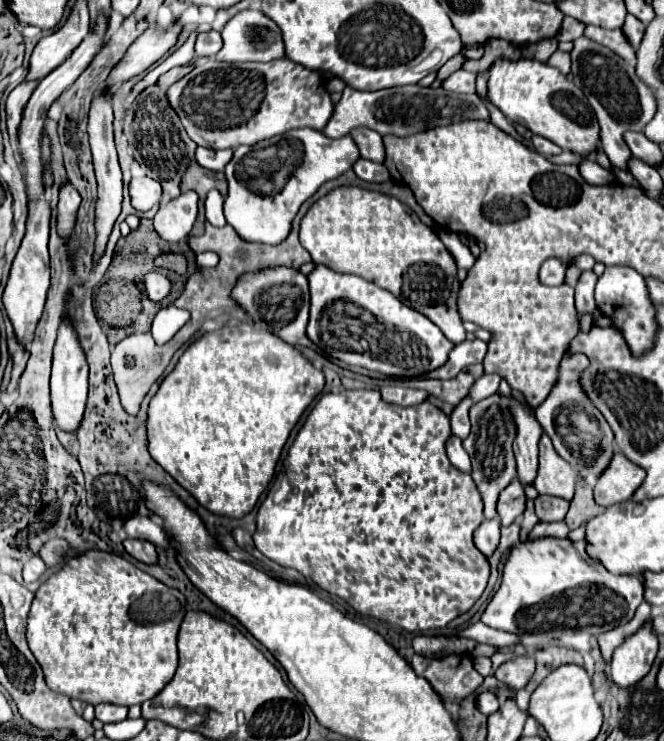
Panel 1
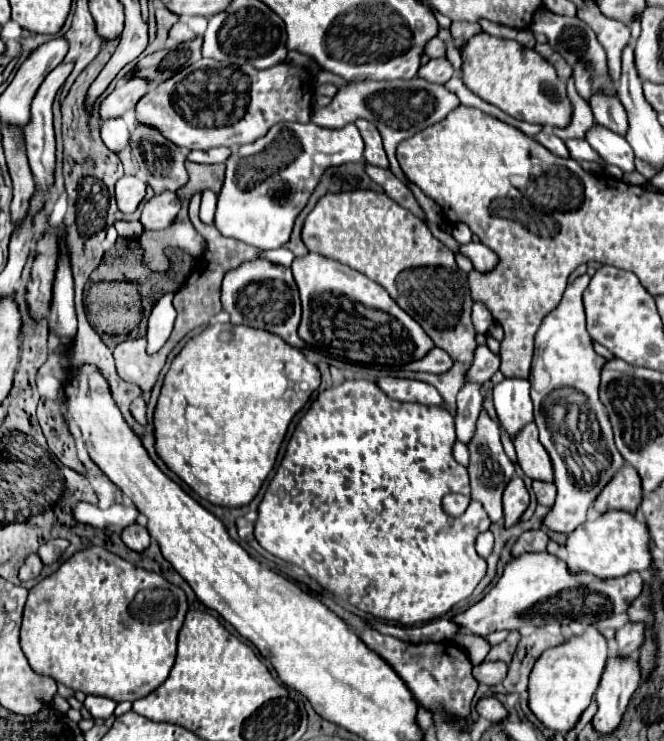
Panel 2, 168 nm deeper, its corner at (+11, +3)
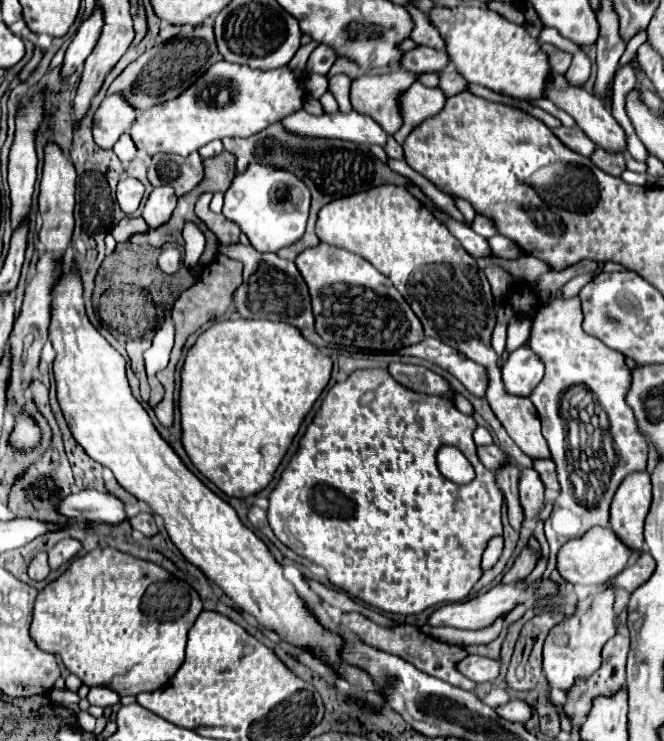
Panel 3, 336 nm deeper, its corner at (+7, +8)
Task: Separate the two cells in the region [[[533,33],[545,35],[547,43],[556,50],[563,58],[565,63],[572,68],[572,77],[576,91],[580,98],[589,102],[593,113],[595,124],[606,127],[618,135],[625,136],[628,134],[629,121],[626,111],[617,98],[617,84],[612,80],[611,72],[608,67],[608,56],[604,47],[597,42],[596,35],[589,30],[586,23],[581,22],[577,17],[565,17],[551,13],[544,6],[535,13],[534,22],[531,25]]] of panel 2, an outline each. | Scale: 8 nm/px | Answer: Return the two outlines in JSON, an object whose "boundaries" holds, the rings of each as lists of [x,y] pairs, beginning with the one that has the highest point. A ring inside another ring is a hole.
{"boundaries":[[[[544,6],[535,13],[534,22],[531,25],[533,33],[545,35],[547,43],[556,50],[563,58],[565,63],[572,68],[572,77],[576,91],[580,98],[585,102],[590,102],[592,95],[603,94],[609,98],[617,98],[617,84],[612,80],[611,72],[608,67],[608,56],[604,47],[597,42],[596,35],[589,30],[586,23],[581,22],[577,17],[565,17],[551,13]]],[[[596,94],[592,95],[589,105],[595,124],[600,124],[601,127],[606,127],[621,136],[628,134],[628,116],[618,98]]]]}

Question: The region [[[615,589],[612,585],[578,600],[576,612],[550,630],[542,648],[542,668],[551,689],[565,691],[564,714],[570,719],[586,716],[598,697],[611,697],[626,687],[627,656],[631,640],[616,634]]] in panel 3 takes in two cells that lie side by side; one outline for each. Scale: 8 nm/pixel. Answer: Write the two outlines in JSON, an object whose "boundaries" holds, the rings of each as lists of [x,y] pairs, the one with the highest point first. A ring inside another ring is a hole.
{"boundaries":[[[[609,584],[593,591],[590,596],[578,600],[572,616],[563,618],[550,630],[542,646],[542,668],[551,689],[568,690],[578,677],[593,676],[600,668],[602,648],[617,633],[614,593],[615,589]]],[[[615,634],[615,636],[606,642],[601,651],[602,663],[600,668],[593,674],[587,677],[578,677],[573,683],[573,686],[565,690],[566,702],[563,703],[564,714],[570,719],[586,716],[592,709],[592,703],[598,697],[611,697],[613,694],[619,693],[626,687],[627,682],[627,656],[631,650],[631,640],[624,638],[622,634]]]]}

